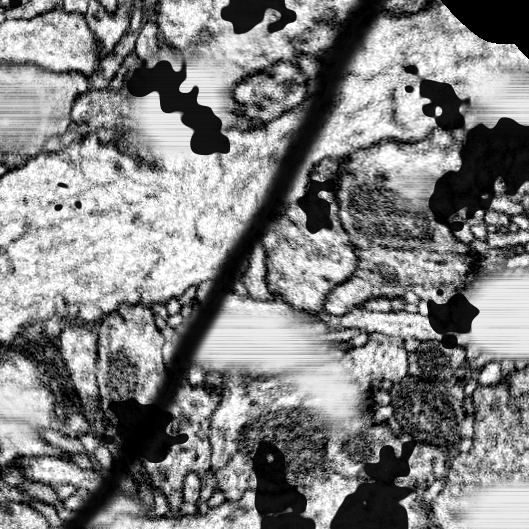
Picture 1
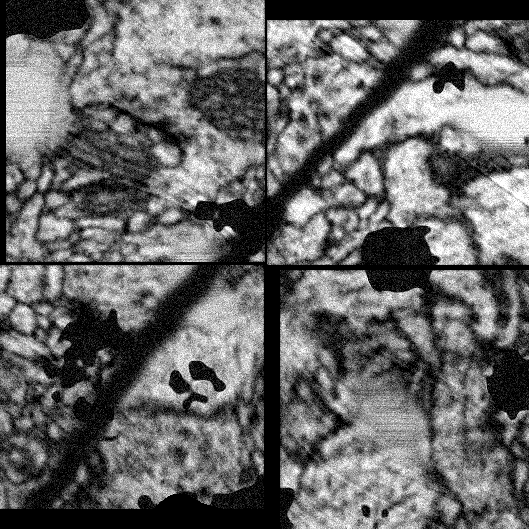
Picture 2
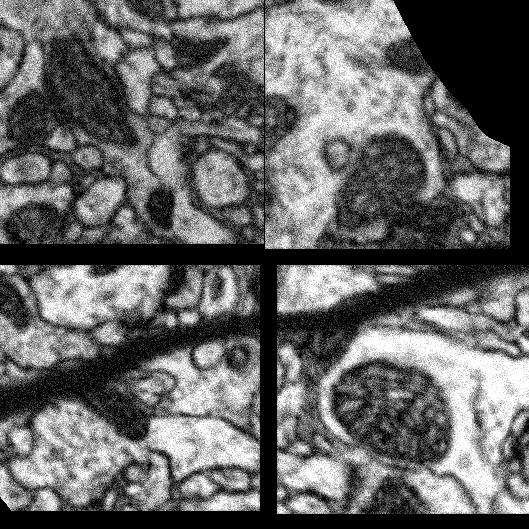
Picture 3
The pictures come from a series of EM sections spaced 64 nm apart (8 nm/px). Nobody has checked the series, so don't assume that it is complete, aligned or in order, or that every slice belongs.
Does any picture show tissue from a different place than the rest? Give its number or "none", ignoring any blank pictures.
3

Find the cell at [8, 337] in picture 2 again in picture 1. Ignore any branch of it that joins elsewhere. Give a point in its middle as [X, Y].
[500, 220]

